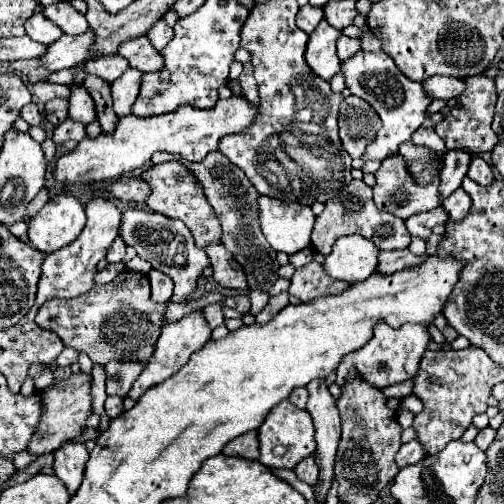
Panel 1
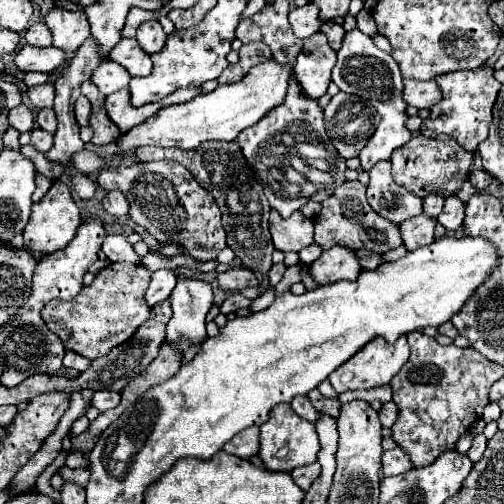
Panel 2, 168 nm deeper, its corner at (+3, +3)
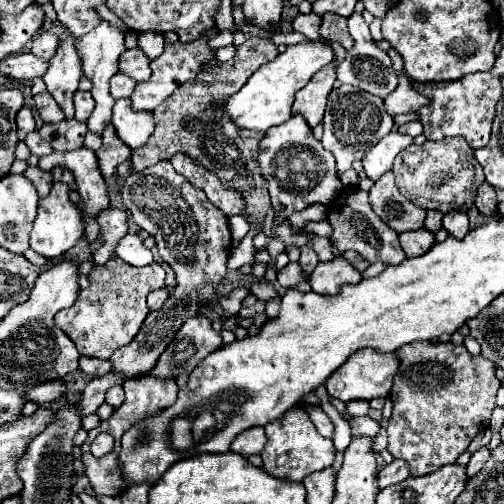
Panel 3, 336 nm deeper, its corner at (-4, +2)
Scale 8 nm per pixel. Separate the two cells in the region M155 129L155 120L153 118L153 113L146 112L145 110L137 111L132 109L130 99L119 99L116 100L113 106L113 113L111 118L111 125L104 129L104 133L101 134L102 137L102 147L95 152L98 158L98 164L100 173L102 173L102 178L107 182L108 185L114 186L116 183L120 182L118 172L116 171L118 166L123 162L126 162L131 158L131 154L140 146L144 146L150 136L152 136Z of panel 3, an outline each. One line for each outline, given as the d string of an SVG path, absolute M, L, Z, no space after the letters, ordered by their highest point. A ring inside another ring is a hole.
M119 99L113 106L111 126L120 141L134 151L148 142L155 129L155 120L153 113L132 109L130 99Z
M111 125L104 129L104 133L101 134L101 137L102 147L95 152L96 157L98 158L100 173L102 173L102 178L108 185L114 186L121 181L118 172L116 171L118 166L131 158L133 151L128 146L124 145L124 142L120 141L120 138L118 138L115 133L115 128Z

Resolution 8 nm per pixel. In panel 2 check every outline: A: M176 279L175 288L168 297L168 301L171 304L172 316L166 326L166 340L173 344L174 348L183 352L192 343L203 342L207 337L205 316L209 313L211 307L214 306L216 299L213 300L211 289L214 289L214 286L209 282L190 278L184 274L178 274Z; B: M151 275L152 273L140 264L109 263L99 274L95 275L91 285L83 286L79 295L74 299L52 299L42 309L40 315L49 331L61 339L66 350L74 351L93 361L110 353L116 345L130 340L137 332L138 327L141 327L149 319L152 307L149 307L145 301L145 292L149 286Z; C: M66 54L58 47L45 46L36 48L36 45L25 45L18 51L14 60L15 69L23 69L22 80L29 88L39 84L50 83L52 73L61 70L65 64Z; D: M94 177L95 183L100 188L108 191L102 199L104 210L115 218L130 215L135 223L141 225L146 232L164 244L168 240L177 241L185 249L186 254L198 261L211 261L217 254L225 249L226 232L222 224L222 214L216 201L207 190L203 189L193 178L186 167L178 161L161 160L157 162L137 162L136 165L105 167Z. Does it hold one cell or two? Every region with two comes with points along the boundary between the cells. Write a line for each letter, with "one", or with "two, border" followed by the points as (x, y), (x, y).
A: one
B: one
C: two, border (23, 73), (26, 71), (46, 71), (51, 74)
D: two, border (108, 191), (119, 189), (126, 196), (129, 204), (128, 214)

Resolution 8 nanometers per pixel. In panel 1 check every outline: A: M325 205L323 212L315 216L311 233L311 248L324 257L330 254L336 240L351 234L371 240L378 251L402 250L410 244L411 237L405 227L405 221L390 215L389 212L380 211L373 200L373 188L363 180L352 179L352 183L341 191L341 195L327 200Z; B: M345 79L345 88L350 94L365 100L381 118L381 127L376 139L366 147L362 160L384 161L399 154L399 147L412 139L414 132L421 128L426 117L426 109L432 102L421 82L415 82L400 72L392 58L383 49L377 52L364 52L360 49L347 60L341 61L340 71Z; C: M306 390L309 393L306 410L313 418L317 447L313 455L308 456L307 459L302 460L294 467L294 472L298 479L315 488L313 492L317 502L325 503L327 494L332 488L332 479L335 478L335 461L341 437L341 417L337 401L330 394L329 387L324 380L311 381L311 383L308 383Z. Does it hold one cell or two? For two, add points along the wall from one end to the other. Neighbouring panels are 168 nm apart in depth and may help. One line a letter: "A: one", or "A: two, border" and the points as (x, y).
A: one
B: one
C: two, border (313, 454), (318, 468), (318, 476), (314, 487)

